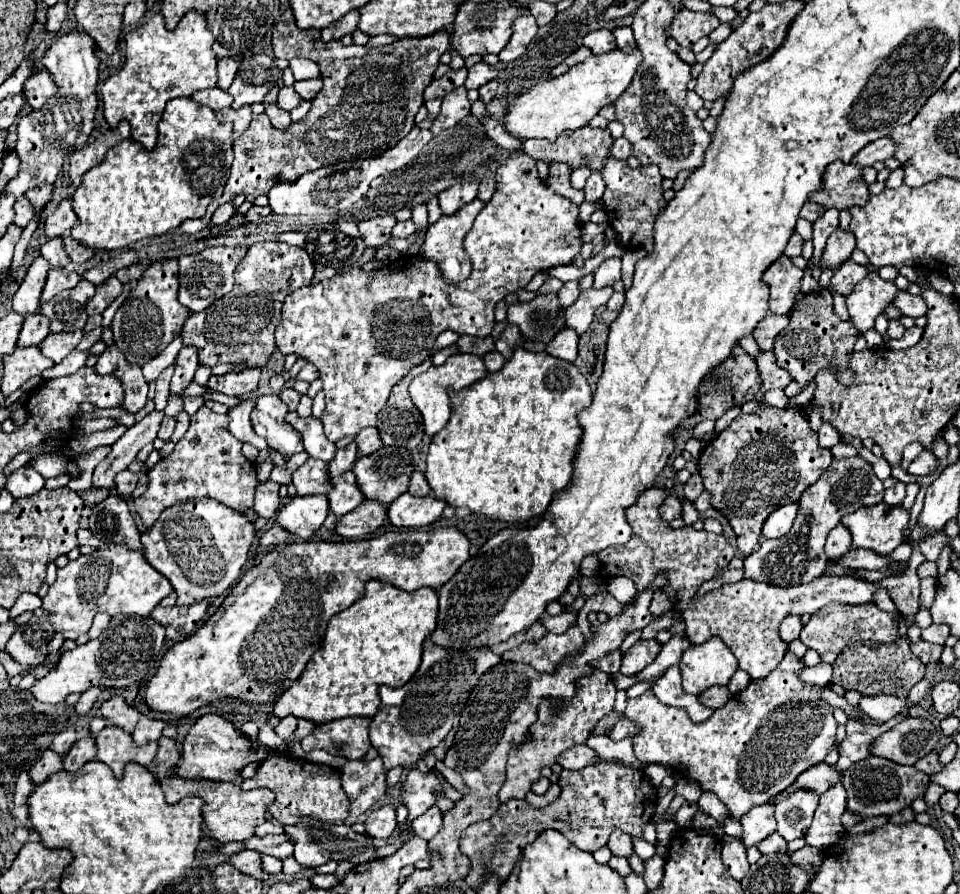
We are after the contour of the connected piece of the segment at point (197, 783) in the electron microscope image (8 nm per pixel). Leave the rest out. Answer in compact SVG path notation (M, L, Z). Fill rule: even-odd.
M168 776L160 782L162 792L166 796L166 802L174 804L182 800L184 796L198 796L204 800L202 806L202 818L206 824L208 834L226 844L234 840L246 840L254 836L254 828L260 826L266 820L266 808L274 802L274 794L268 788L254 788L254 790L242 790L240 784L234 782L214 782L214 780L184 780L178 776Z

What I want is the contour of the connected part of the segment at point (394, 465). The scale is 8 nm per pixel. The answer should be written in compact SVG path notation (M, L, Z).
M382 446L370 456L360 456L352 466L362 494L368 500L378 500L384 506L408 490L412 470L414 466L410 454L390 446Z

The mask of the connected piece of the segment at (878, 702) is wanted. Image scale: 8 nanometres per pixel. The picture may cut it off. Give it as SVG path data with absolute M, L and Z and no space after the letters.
M870 696L862 698L860 710L880 722L886 722L890 716L896 716L898 712L906 712L908 698L898 698L898 696Z

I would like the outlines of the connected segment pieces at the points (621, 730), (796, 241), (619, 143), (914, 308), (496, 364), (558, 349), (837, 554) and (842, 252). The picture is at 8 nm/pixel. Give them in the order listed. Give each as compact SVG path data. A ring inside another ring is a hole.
M624 720L622 724L616 724L616 728L612 730L612 740L622 740L622 738L626 738L626 736L632 736L632 732L634 732L634 726L628 722L628 720Z
M794 234L794 236L788 240L788 246L786 246L784 254L786 254L788 258L792 258L792 256L800 256L800 254L802 254L802 244L804 244L802 236L800 236L800 234Z
M616 138L614 144L610 146L610 154L620 160L628 160L630 156L630 142L626 138Z
M900 290L900 292L894 296L892 304L894 304L904 316L910 316L910 318L924 316L926 310L928 310L928 308L926 308L926 302L922 300L922 296L912 296L912 294L908 294L906 290Z
M488 352L488 354L482 356L482 360L484 360L488 372L496 372L496 370L500 370L500 366L506 362L498 352Z
M562 328L554 338L552 342L546 346L546 352L556 356L556 358L562 358L562 360L568 360L568 362L574 362L576 360L576 346L578 346L578 334L576 330L572 328Z
M838 524L836 528L830 530L828 538L826 538L826 556L830 562L840 560L846 552L850 552L852 548L852 540L850 540L850 530L844 524Z
M840 226L830 234L828 242L826 242L826 250L822 256L822 266L830 266L830 268L838 268L838 264L842 264L842 260L848 260L852 250L856 248L856 240L854 234L850 230L842 230Z

